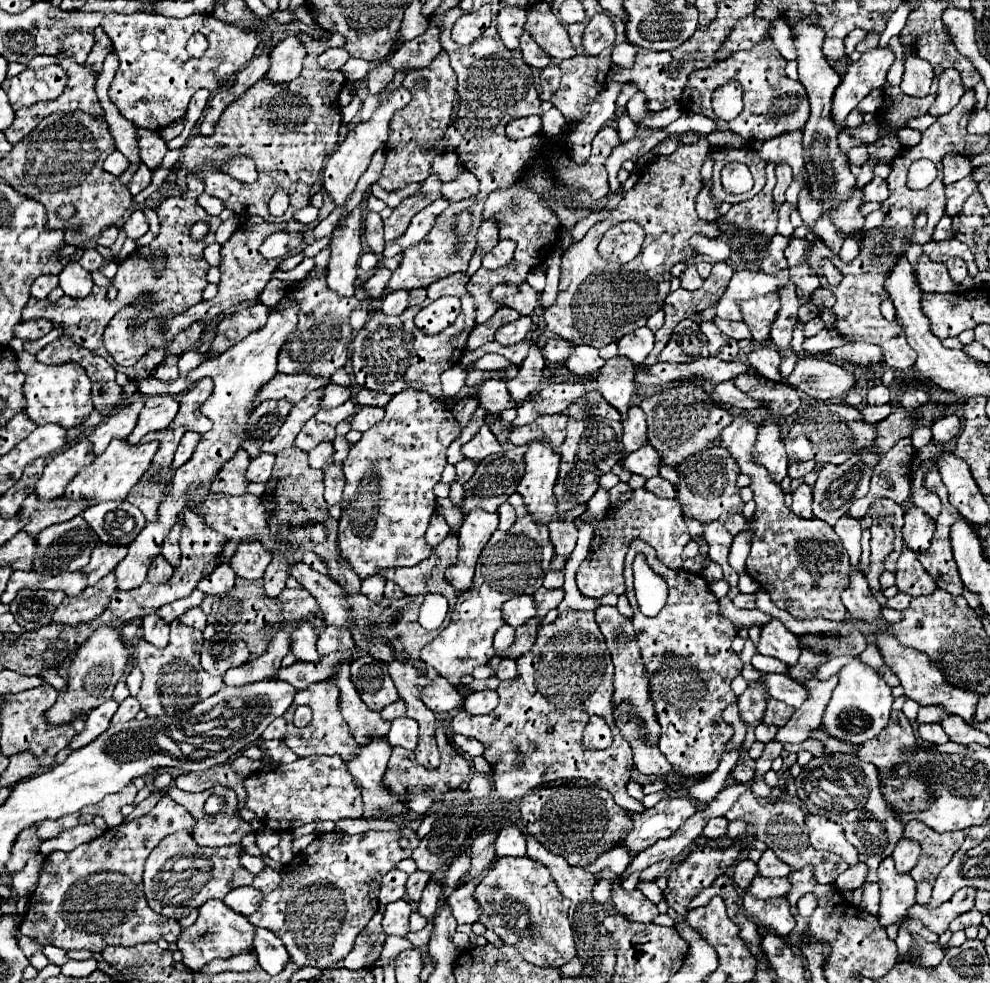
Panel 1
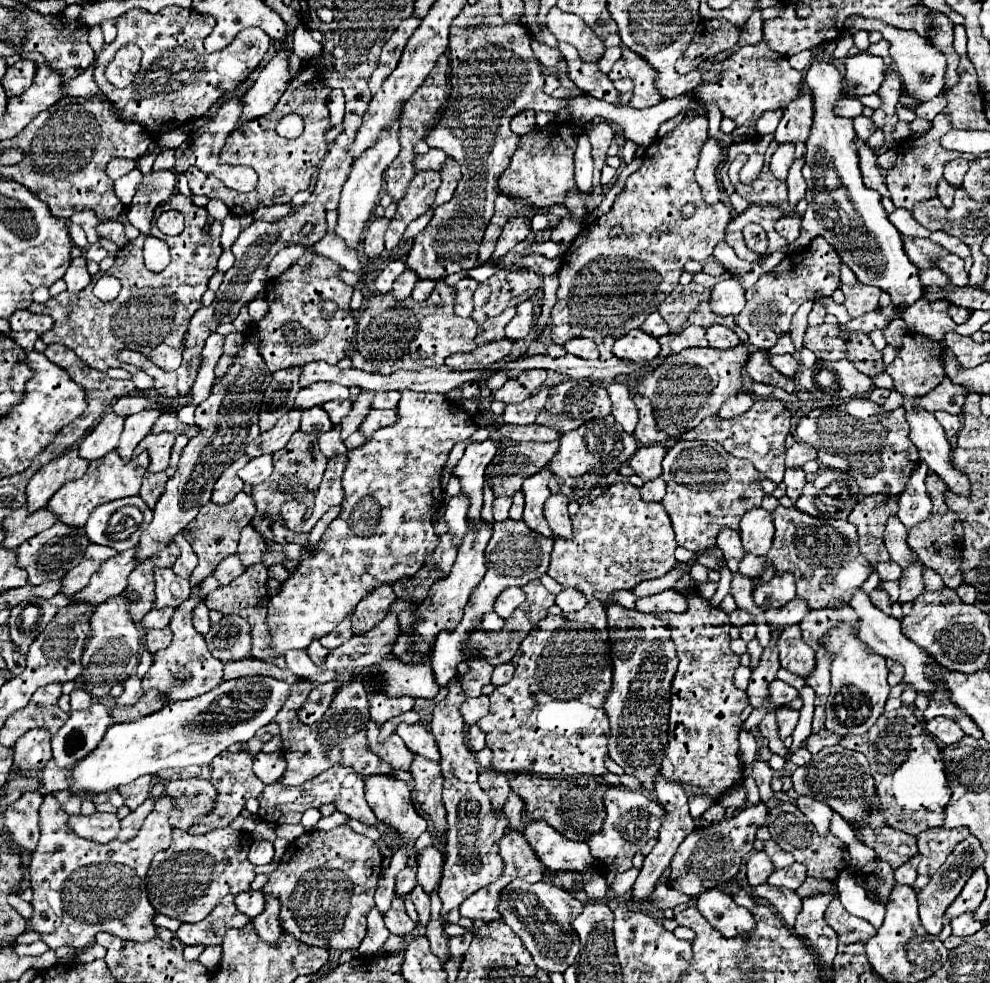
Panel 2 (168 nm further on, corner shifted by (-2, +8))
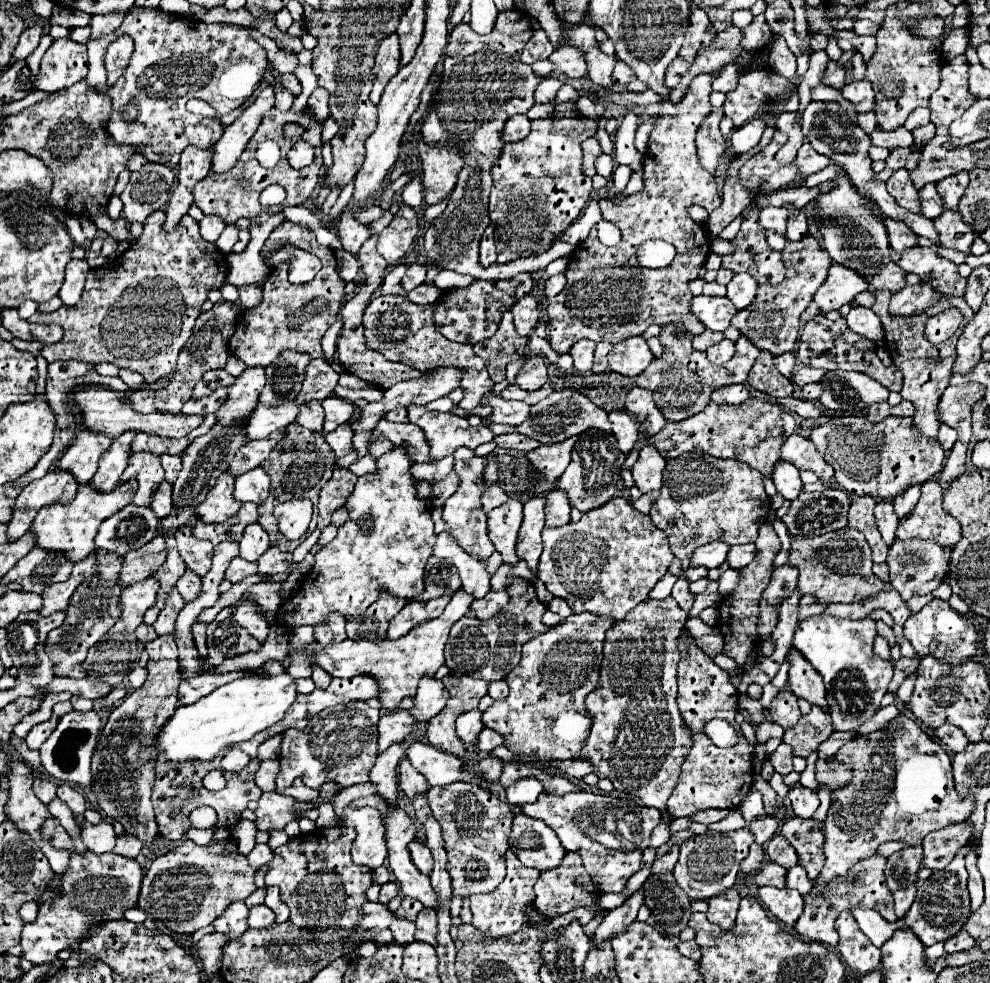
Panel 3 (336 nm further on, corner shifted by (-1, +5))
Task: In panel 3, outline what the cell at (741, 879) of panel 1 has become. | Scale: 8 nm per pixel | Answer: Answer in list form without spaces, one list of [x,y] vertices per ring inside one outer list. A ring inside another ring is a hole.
[[[765,862],[763,868],[755,874],[755,884],[757,886],[775,886],[775,888],[783,888],[785,886],[785,868],[781,868],[779,864],[773,862]]]

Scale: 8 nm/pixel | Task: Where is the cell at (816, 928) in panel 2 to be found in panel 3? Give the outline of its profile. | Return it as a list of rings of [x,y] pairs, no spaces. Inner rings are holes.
[[[899,714],[883,732],[873,732],[867,736],[855,736],[847,744],[843,744],[837,754],[833,756],[835,762],[845,764],[853,772],[851,784],[837,788],[831,798],[831,808],[827,812],[827,820],[821,826],[825,832],[825,866],[819,878],[815,880],[815,888],[811,892],[821,892],[825,884],[837,876],[847,876],[849,868],[875,854],[877,846],[883,842],[899,840],[907,846],[919,846],[923,838],[939,828],[949,824],[963,822],[973,812],[973,796],[961,798],[955,790],[953,774],[951,774],[951,758],[941,744],[931,740],[927,732],[919,728],[915,720],[905,714]]]

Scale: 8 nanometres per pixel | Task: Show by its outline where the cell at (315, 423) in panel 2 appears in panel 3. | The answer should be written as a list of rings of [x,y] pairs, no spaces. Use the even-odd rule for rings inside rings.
[[[311,400],[301,404],[301,412],[297,414],[297,422],[313,432],[323,430],[323,408],[319,400]]]

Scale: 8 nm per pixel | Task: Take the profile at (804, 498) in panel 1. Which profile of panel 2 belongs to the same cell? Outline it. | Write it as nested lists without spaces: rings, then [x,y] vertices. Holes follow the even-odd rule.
[[[786,469],[784,475],[784,483],[786,483],[786,495],[792,499],[792,503],[798,501],[798,497],[802,495],[802,489],[806,485],[806,473],[802,469]]]

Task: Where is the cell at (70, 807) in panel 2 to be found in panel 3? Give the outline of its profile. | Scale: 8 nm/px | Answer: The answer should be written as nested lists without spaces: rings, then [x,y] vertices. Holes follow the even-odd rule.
[[[67,784],[59,786],[57,788],[57,796],[71,808],[71,812],[75,812],[75,814],[85,812],[85,800],[83,800],[83,796],[79,792],[75,792],[71,786],[67,786]]]

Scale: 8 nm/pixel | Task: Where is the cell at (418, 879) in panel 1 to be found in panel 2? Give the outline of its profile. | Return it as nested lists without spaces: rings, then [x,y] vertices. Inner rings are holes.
[[[416,885],[408,897],[410,897],[410,901],[416,905],[416,911],[418,911],[420,923],[426,925],[428,919],[430,919],[430,897],[424,893],[422,885]]]

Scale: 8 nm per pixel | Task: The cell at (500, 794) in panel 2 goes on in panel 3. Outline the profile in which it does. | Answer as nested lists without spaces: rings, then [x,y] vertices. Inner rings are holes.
[[[487,754],[481,762],[479,762],[479,776],[483,776],[489,784],[495,784],[501,776],[501,768],[503,768],[503,762],[499,758],[495,758],[493,754]]]

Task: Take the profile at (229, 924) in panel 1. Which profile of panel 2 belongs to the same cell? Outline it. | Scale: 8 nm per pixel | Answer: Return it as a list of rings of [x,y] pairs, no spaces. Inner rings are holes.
[[[226,895],[222,903],[214,907],[214,913],[206,917],[206,921],[198,923],[182,923],[176,931],[176,937],[184,945],[220,945],[226,931],[232,927],[248,925],[250,919],[240,913],[234,905],[234,895]]]

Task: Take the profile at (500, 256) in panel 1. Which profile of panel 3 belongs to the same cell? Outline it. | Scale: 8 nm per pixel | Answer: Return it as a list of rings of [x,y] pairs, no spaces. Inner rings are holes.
[[[551,114],[545,120],[533,120],[531,132],[525,140],[505,144],[501,148],[499,160],[491,168],[491,196],[489,196],[489,220],[495,226],[495,246],[497,246],[497,264],[507,264],[517,258],[539,256],[551,248],[559,234],[563,234],[583,212],[591,198],[591,178],[581,172],[581,154],[579,148],[583,140],[591,138],[597,130],[597,124],[579,114]]]

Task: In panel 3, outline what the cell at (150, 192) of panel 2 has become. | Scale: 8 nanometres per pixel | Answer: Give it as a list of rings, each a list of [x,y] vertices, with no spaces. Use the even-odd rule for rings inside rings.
[[[147,162],[141,170],[131,172],[129,184],[119,196],[123,202],[123,216],[129,222],[145,222],[149,214],[167,204],[174,179],[173,170],[153,162]]]

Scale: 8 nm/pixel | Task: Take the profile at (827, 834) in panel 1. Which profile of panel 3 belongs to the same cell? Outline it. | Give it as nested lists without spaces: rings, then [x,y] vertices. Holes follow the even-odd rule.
[[[793,786],[789,792],[789,802],[793,808],[793,814],[799,818],[811,818],[813,812],[819,808],[819,798],[813,790],[803,786]]]

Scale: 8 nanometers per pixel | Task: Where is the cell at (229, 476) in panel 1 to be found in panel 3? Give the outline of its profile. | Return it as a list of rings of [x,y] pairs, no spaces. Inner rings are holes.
[[[223,472],[217,478],[217,484],[209,490],[207,498],[197,506],[197,518],[205,524],[225,522],[227,518],[235,516],[241,508],[241,502],[233,498],[233,482],[235,478],[229,472]]]

